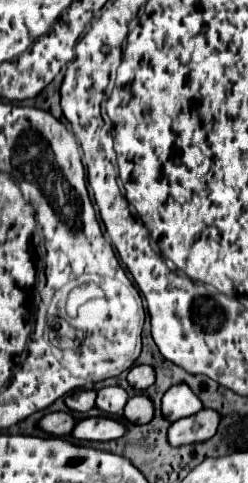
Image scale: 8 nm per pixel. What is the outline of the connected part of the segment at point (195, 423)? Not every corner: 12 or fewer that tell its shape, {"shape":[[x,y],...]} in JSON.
{"shape":[[216,410],[172,422],[168,442],[184,446],[206,442],[218,430]]}

